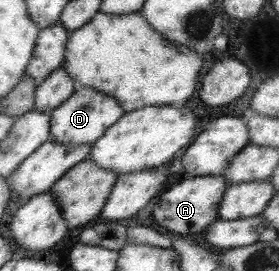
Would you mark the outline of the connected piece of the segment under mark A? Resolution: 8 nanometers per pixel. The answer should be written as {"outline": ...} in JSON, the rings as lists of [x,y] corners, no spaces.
{"outline":[[[195,176],[189,180],[181,180],[159,196],[159,202],[153,208],[151,216],[155,224],[161,226],[163,232],[167,230],[172,237],[201,232],[217,220],[217,209],[227,187],[222,176]]]}

